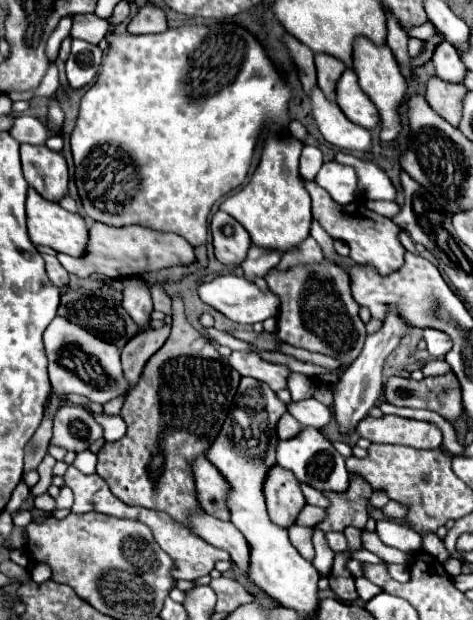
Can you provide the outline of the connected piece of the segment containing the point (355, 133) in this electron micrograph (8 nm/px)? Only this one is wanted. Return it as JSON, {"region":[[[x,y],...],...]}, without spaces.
{"region":[[[314,88],[310,100],[316,124],[330,144],[342,150],[360,150],[360,152],[368,152],[372,148],[372,134],[366,128],[352,124],[336,104],[324,98],[320,88]]]}

